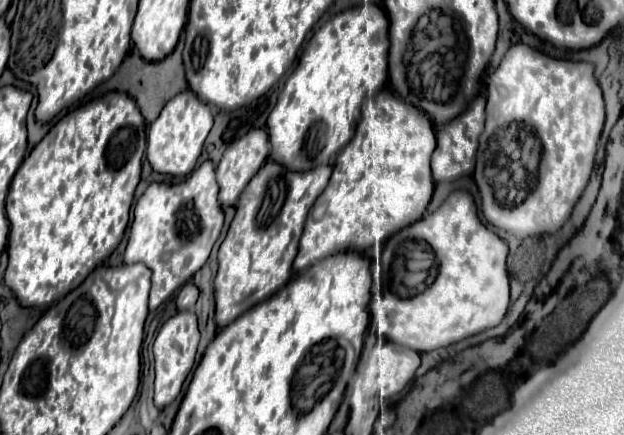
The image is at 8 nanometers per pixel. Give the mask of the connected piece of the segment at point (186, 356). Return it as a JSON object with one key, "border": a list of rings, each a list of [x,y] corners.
{"border":[[[178,312],[172,316],[162,330],[156,336],[154,342],[154,358],[156,358],[156,382],[154,382],[154,404],[158,410],[164,406],[172,404],[178,394],[182,392],[184,380],[188,378],[194,362],[196,362],[196,350],[200,342],[200,332],[196,324],[196,314],[194,312]]]}

